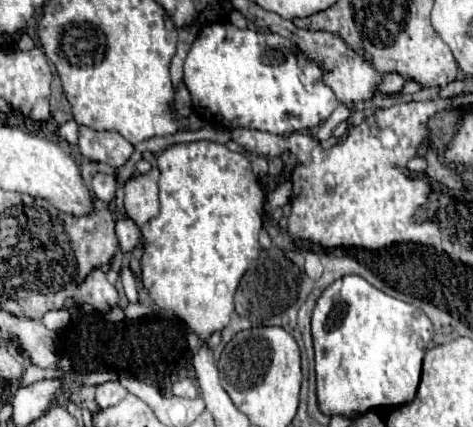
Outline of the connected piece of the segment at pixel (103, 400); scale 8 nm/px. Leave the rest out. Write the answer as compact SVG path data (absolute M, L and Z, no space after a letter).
M105 382L105 384L97 386L95 402L99 408L109 408L109 406L115 406L125 394L127 394L127 390L123 386L119 386L117 382Z

